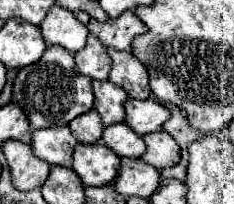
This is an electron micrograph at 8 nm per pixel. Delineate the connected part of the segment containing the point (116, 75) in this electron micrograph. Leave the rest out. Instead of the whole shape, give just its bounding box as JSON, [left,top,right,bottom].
[108,48,150,100]

